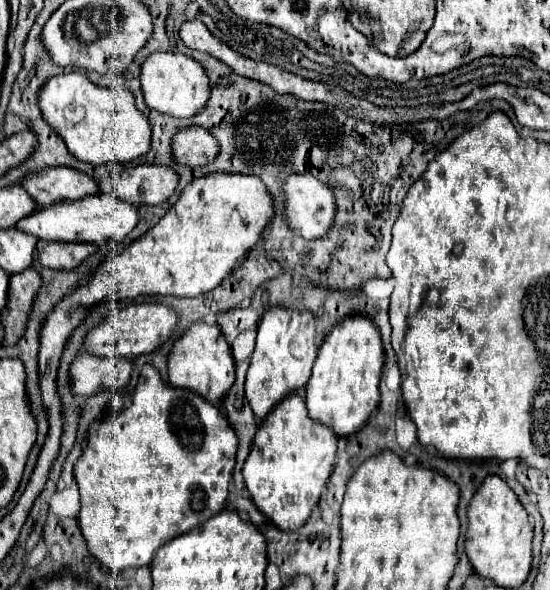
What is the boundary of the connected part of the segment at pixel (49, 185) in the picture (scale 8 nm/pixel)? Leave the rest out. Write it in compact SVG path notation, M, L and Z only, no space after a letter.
M44 168L38 174L24 178L22 186L40 206L50 206L62 200L78 200L98 192L98 182L74 168Z

